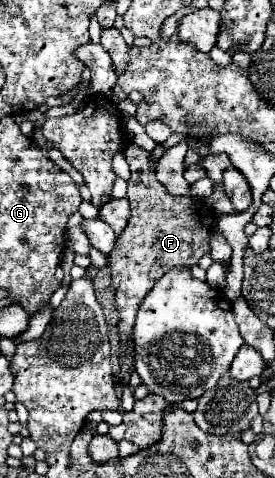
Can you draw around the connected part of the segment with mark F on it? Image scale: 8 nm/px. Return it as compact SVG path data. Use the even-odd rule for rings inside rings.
M127 143L127 147L125 147L125 159L127 159L127 163L129 163L129 167L131 167L131 179L129 179L129 189L127 189L127 199L129 199L129 203L131 203L131 217L129 217L129 223L127 223L125 231L117 237L117 243L115 243L115 247L113 247L111 255L109 255L109 269L111 269L111 283L113 283L113 289L115 289L115 307L117 307L117 311L119 311L119 335L121 335L121 353L119 353L119 359L121 359L121 371L123 371L123 373L131 373L131 371L133 371L133 369L131 369L131 365L133 365L133 349L129 349L129 345L131 345L133 321L135 321L135 315L137 315L137 307L141 305L141 299L145 299L145 295L153 289L153 285L157 283L157 279L161 279L161 275L165 275L165 273L171 271L171 269L181 269L181 267L189 269L189 267L197 265L203 255L209 253L209 235L211 235L211 223L215 220L215 215L208 208L206 203L200 199L169 195L169 191L165 191L165 187L163 187L163 185L157 181L157 177L155 177L155 165L151 163L151 151L139 149L135 143Z

